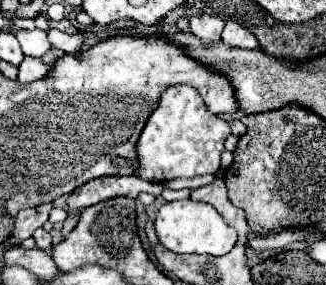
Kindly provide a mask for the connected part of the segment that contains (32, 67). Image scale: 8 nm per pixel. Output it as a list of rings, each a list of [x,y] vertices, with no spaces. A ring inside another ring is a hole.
[[[25,56],[23,62],[19,64],[19,76],[17,76],[17,80],[23,82],[23,84],[27,84],[27,82],[43,78],[47,72],[49,72],[49,64],[43,64],[41,58]]]

